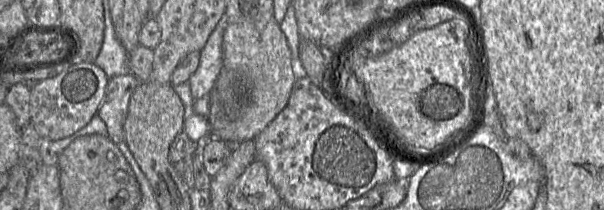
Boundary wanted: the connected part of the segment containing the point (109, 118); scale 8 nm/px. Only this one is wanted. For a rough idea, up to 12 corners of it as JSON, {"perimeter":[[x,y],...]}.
{"perimeter":[[132,74],[108,80],[97,115],[107,136],[124,141],[130,98],[140,81]]}

